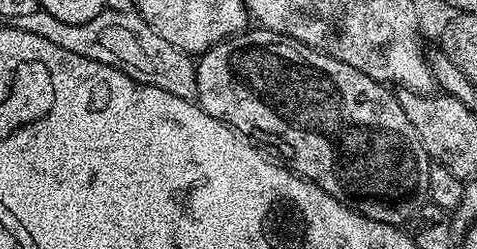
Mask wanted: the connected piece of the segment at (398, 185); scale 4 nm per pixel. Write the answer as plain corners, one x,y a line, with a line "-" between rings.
259,26
239,36
229,36
203,53
195,65
198,82
195,101
206,114
226,122
257,145
273,148
275,155
296,175
317,184
355,212
371,220
404,226
428,200
427,150
420,145
397,93
362,74
362,70
354,70
354,66
346,66
346,62
338,62
295,40
278,38
269,28

